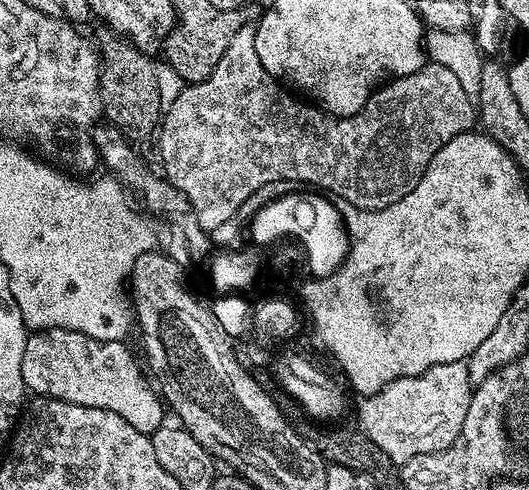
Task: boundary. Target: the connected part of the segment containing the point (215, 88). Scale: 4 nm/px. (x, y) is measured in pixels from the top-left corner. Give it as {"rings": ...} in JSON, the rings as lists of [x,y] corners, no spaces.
{"rings":[[[253,24],[236,31],[236,39],[232,39],[232,43],[228,43],[228,51],[224,51],[224,59],[220,59],[220,63],[216,63],[216,71],[212,71],[212,75],[208,75],[208,79],[187,84],[180,91],[180,97],[172,103],[170,109],[165,110],[160,121],[160,132],[157,137],[159,136],[158,149],[162,152],[162,165],[166,168],[164,176],[186,196],[188,203],[194,209],[200,227],[204,227],[207,231],[218,227],[220,223],[227,222],[236,215],[238,208],[249,202],[253,193],[260,191],[260,187],[264,187],[264,183],[272,183],[274,180],[292,180],[303,186],[313,187],[339,202],[355,205],[358,209],[383,209],[392,203],[404,200],[407,195],[423,184],[428,170],[434,164],[436,151],[440,151],[440,147],[444,147],[452,139],[456,139],[456,135],[471,132],[475,128],[476,105],[469,101],[467,92],[464,91],[463,85],[456,79],[456,76],[452,75],[448,68],[435,63],[423,65],[420,71],[416,71],[412,75],[395,77],[385,82],[371,93],[362,110],[356,115],[334,117],[331,113],[326,113],[323,109],[318,108],[317,105],[299,99],[289,88],[283,87],[275,77],[268,75],[268,71],[264,71],[264,67],[260,63],[260,55],[256,55],[254,31]]]}

